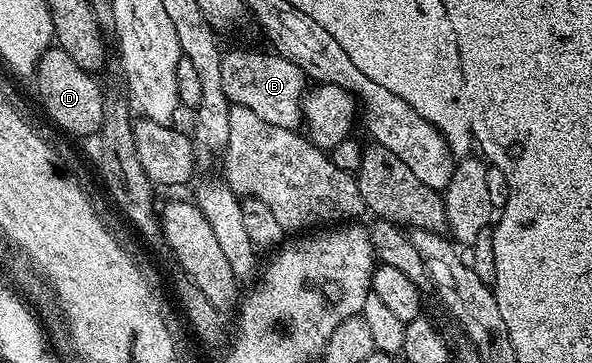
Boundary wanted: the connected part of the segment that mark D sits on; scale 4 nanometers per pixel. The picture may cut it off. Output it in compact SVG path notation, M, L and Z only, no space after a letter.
M51 47L39 59L35 82L37 93L41 96L44 116L66 134L74 133L77 137L89 137L100 134L101 124L105 122L105 93L97 86L92 72L81 69L67 51Z

